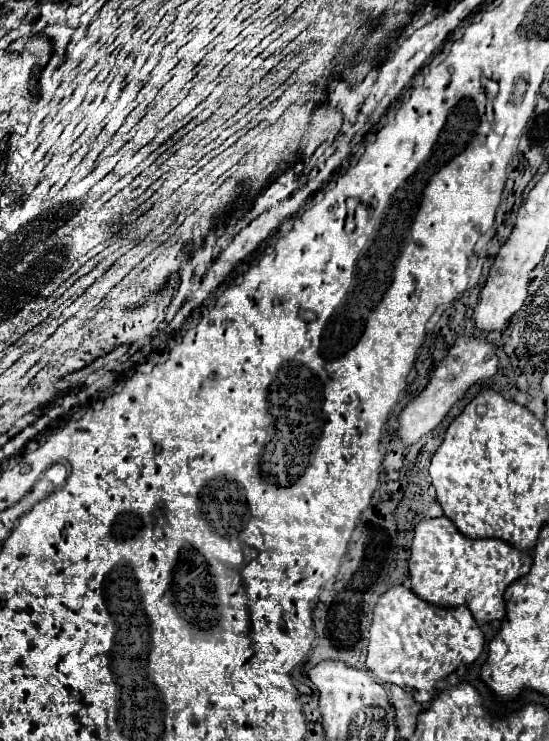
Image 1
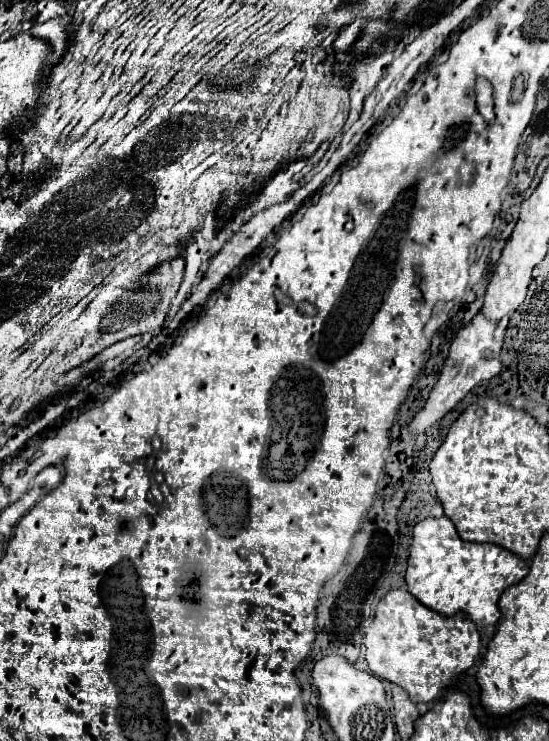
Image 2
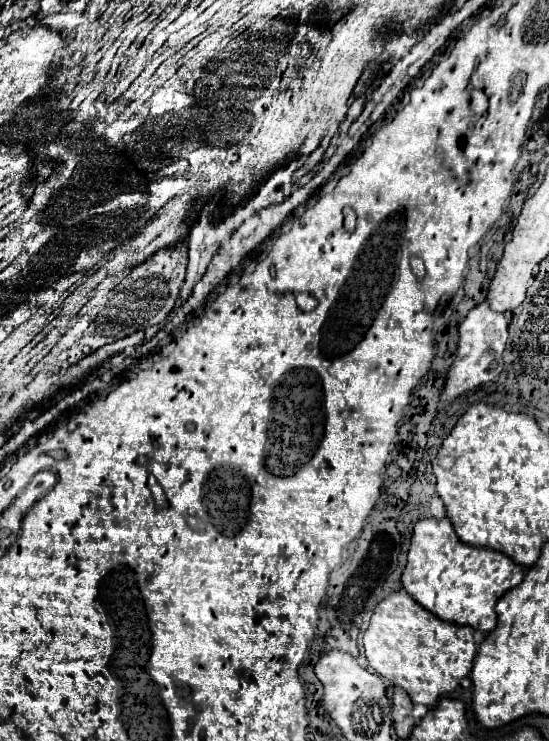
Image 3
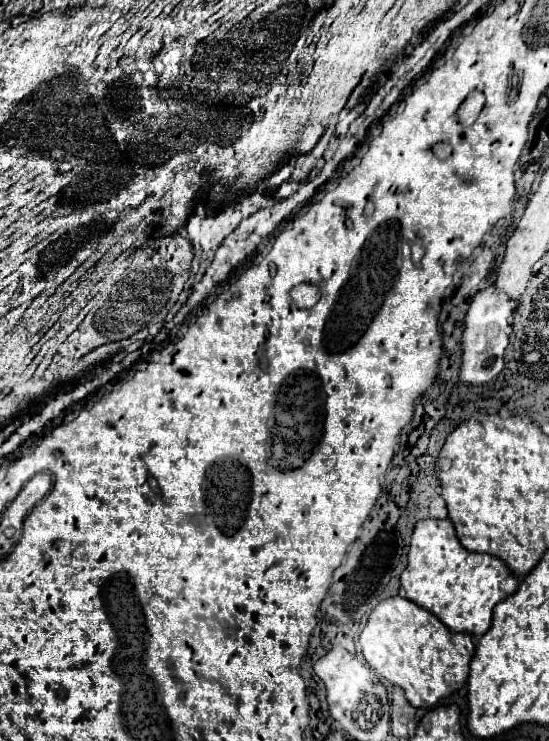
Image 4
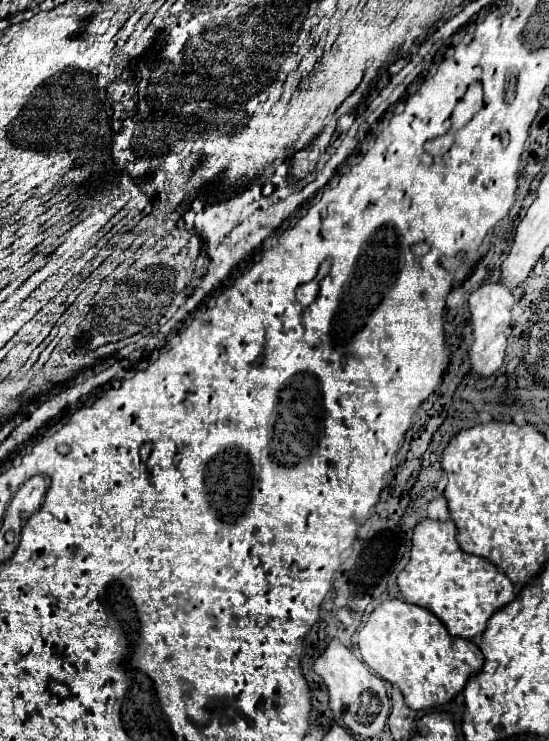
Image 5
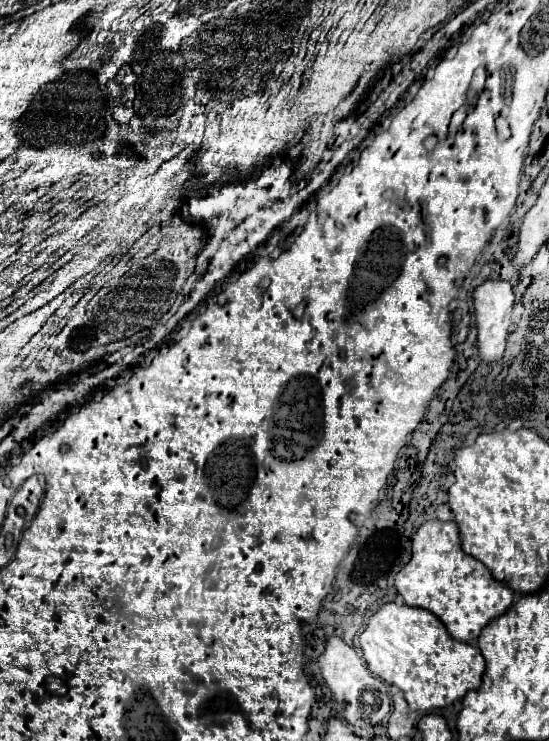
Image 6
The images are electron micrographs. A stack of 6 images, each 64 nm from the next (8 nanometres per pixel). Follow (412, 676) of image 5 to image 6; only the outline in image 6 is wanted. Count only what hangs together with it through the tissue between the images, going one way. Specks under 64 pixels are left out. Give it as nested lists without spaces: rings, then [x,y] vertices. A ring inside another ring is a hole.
[[[386,602],[372,614],[366,630],[360,634],[360,648],[372,674],[388,684],[398,686],[404,692],[410,710],[416,712],[430,712],[436,708],[444,708],[454,700],[460,700],[468,690],[480,686],[486,668],[486,660],[478,648],[468,642],[454,640],[448,634],[446,626],[432,612],[402,602]]]

